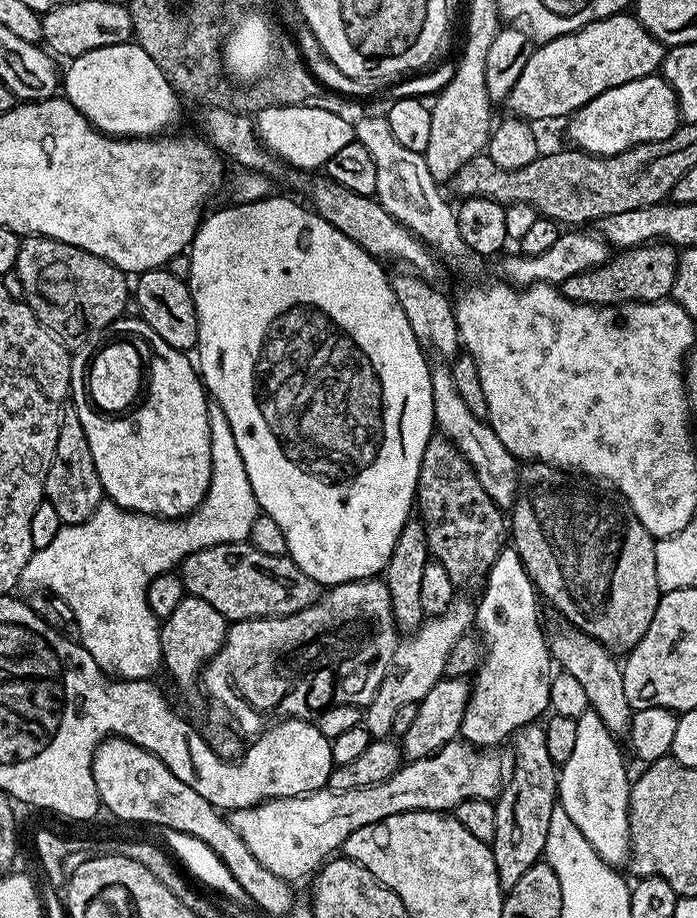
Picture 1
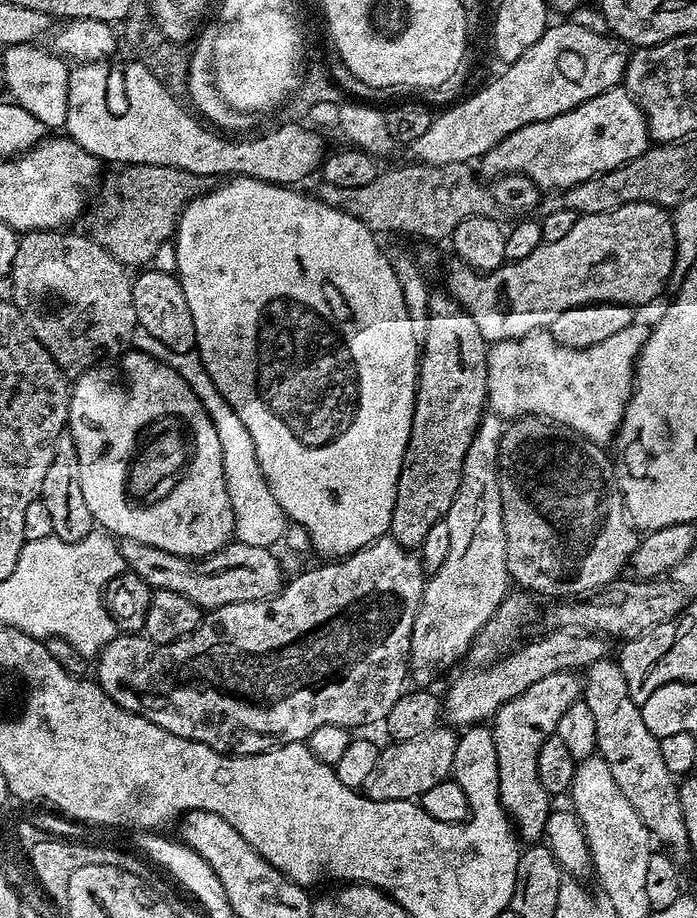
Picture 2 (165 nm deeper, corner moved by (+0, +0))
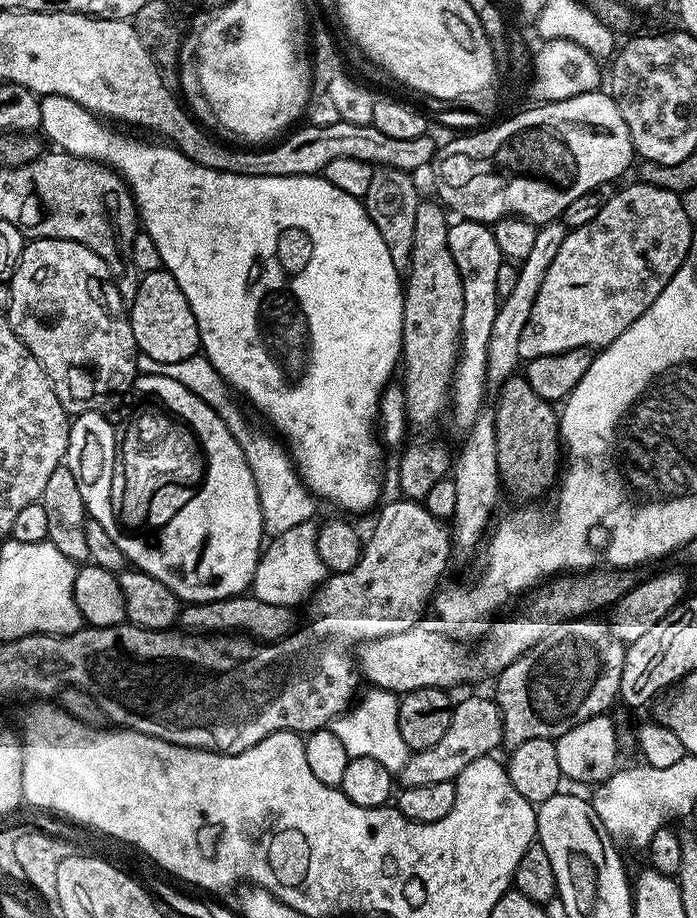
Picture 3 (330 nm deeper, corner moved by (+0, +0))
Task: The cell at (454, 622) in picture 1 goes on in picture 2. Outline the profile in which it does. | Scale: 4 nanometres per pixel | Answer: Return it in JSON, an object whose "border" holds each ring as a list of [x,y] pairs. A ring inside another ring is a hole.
{"border":[[[484,414],[481,418],[477,432],[474,434],[469,448],[466,450],[465,461],[462,462],[461,484],[458,486],[456,497],[450,506],[447,514],[448,529],[450,530],[450,550],[446,553],[446,562],[442,562],[442,566],[436,572],[431,573],[427,577],[424,585],[424,593],[422,594],[422,602],[418,606],[418,614],[414,618],[414,630],[412,631],[412,641],[410,642],[410,676],[417,680],[417,685],[428,686],[432,679],[439,674],[443,668],[448,668],[456,659],[467,657],[469,648],[472,647],[472,639],[478,634],[478,630],[482,630],[482,626],[486,626],[486,622],[494,614],[494,610],[498,610],[498,606],[509,595],[510,577],[508,567],[506,566],[506,538],[504,537],[504,523],[502,522],[502,498],[500,497],[500,443],[504,437],[504,429],[506,421],[503,416],[495,414]]]}

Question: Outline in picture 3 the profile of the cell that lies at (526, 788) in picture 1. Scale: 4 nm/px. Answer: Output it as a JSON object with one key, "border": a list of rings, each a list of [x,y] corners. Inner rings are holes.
{"border":[[[577,618],[563,620],[555,625],[535,646],[518,657],[506,670],[495,677],[496,693],[494,699],[500,707],[504,723],[503,743],[515,746],[534,739],[551,740],[570,730],[578,722],[586,722],[586,718],[605,715],[612,702],[620,695],[622,670],[626,646],[618,638],[614,638],[611,627],[600,618]]]}

